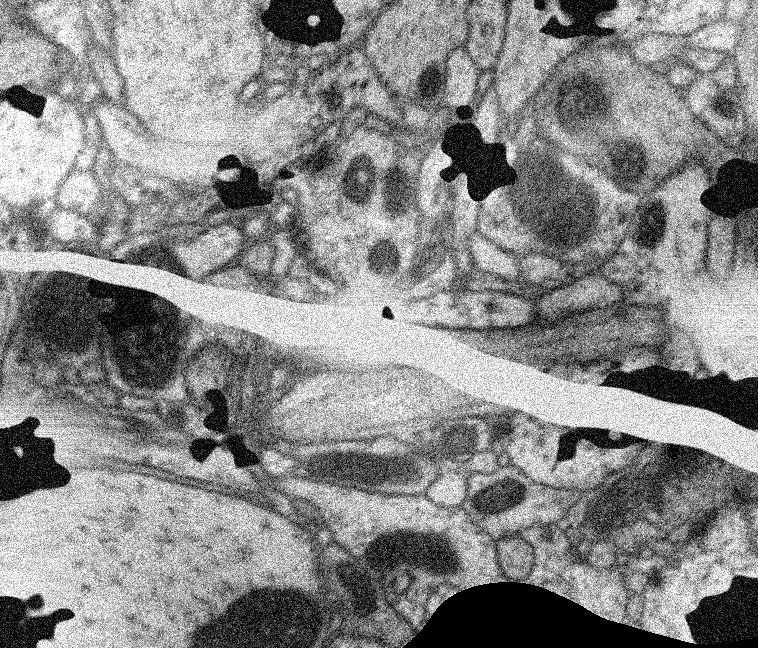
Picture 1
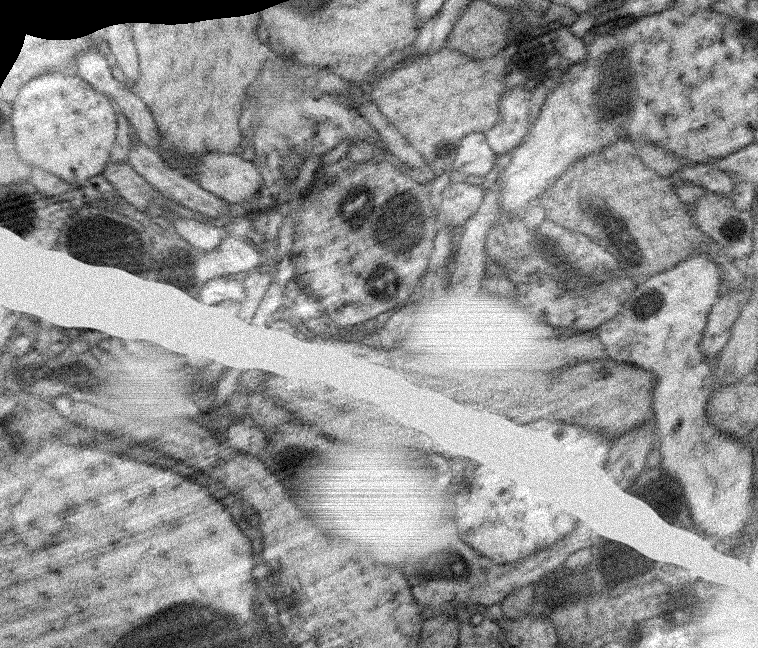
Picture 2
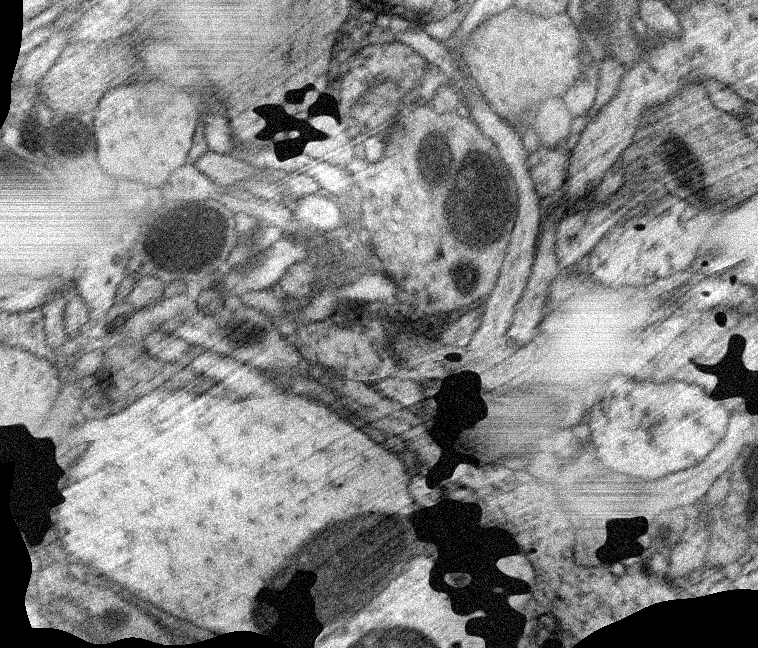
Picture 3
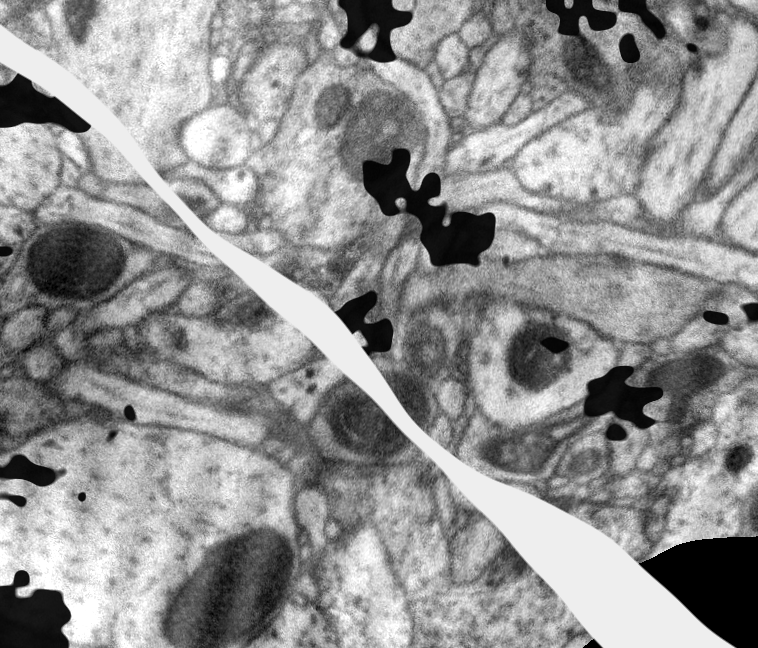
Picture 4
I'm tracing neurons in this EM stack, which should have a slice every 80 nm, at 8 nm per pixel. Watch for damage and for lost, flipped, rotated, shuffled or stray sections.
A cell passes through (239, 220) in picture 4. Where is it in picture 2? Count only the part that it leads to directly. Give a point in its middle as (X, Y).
(180, 267)

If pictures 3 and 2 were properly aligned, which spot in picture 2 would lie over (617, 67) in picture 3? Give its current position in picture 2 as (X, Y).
(537, 106)

